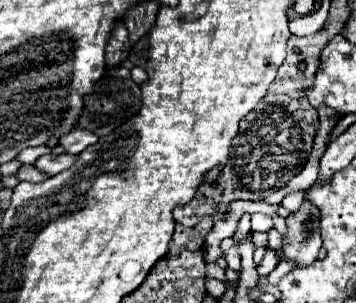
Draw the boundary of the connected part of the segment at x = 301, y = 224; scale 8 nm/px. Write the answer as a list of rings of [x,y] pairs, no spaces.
[[[305,198],[301,208],[287,216],[287,234],[277,258],[291,260],[297,268],[313,264],[323,244],[319,232],[319,210]]]

